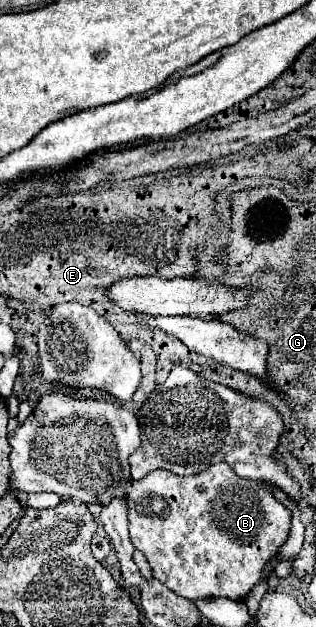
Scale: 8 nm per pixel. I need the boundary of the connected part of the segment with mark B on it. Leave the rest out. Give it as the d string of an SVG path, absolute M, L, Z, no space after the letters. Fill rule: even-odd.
M224 462L184 478L166 470L154 470L146 478L130 482L126 502L132 544L146 556L150 568L154 570L154 578L168 586L174 594L188 600L244 600L244 596L260 580L264 564L278 552L290 532L290 510L278 502L260 482L236 476Z

